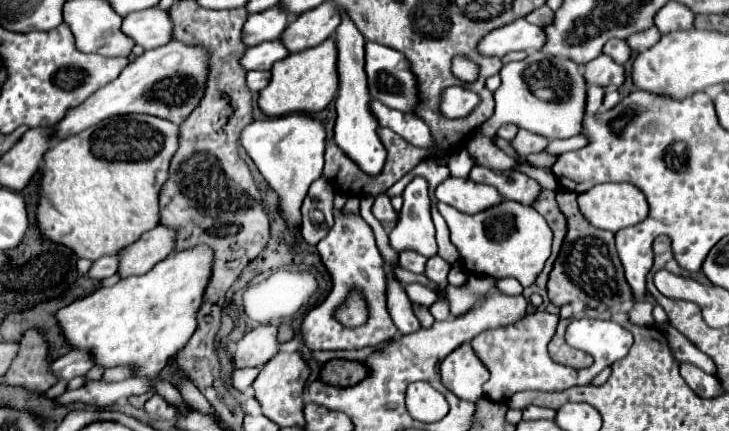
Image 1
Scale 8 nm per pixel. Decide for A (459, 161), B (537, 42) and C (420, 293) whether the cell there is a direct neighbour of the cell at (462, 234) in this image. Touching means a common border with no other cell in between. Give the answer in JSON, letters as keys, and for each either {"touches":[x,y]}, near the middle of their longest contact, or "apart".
{"A":"apart","B":"apart","C":"apart"}

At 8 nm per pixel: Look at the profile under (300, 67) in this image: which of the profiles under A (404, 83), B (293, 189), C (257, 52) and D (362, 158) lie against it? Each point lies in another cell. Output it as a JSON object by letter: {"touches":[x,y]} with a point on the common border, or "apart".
{"A":"apart","B":{"touches":[292,113]},"C":{"touches":[278,61]},"D":{"touches":[335,66]}}

